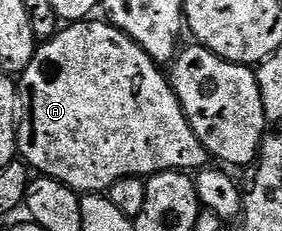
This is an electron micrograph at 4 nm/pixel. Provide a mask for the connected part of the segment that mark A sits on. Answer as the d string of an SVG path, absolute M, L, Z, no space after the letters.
M85 20L65 25L57 29L53 38L41 41L36 47L30 64L18 78L18 125L16 127L16 144L21 159L37 175L53 178L62 184L66 184L71 190L94 194L107 192L115 182L123 178L144 178L154 174L160 174L163 170L183 170L185 172L199 172L209 165L210 155L198 140L198 136L190 128L188 118L184 115L184 109L176 98L176 91L172 89L172 83L166 77L161 67L148 53L130 36L126 36L117 26L107 20Z

